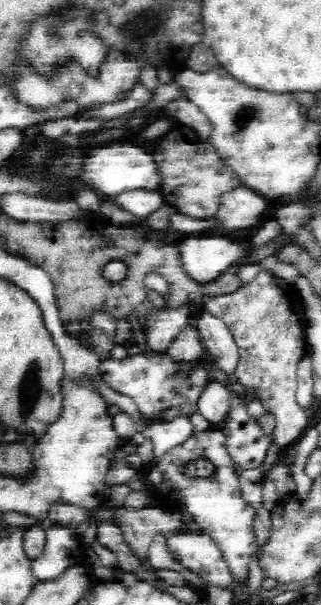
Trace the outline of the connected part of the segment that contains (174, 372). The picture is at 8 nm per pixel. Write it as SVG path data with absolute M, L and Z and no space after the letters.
M151 348L123 359L111 359L100 365L99 372L111 388L133 398L148 418L169 423L177 417L190 418L199 413L200 395L205 385L212 381L208 366L202 362L177 360L168 349L157 351Z

